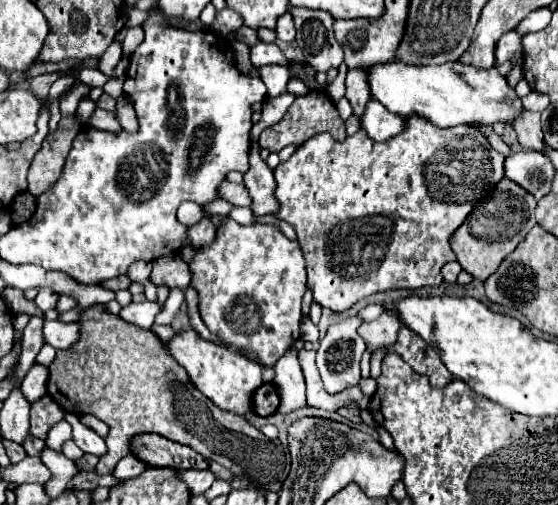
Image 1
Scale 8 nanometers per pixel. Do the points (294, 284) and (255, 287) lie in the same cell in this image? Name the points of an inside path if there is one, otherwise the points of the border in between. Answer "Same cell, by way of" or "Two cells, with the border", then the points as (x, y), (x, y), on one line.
Same cell, by way of (276, 298)

